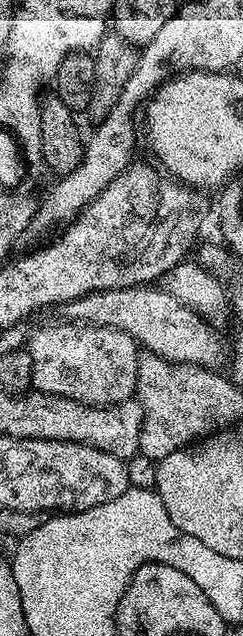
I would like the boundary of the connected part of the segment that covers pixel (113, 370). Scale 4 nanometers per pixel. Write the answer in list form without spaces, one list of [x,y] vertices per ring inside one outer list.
[[[61,322],[55,327],[42,327],[31,335],[29,332],[33,390],[89,403],[91,407],[127,402],[138,389],[139,344],[115,327]]]

